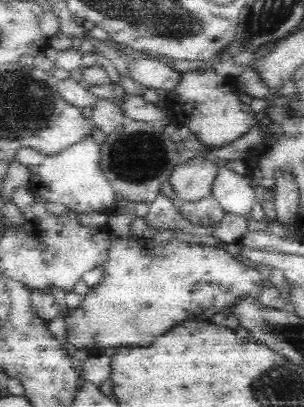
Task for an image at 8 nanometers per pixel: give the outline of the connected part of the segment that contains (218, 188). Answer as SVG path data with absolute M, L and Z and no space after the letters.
M221 163L211 193L223 213L245 216L256 202L254 189L239 167Z

